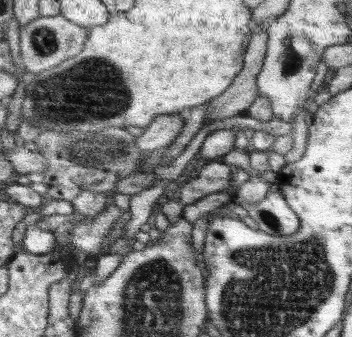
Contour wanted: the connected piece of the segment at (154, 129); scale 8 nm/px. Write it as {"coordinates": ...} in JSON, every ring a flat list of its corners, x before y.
{"coordinates":[[180,113,156,116,152,123,144,127,143,134,136,137,136,147,147,155,162,146,168,146,178,138,185,121,186,118]]}

